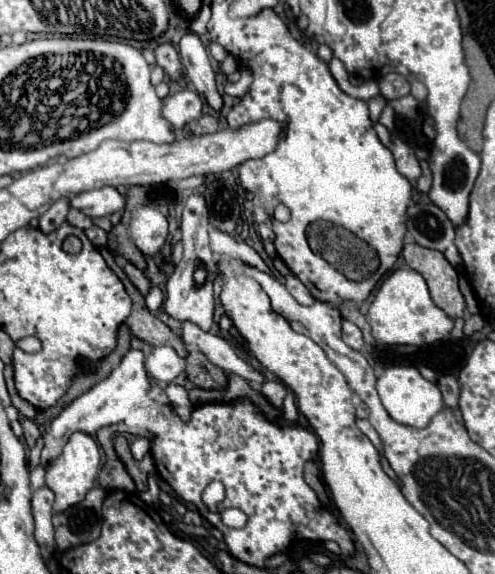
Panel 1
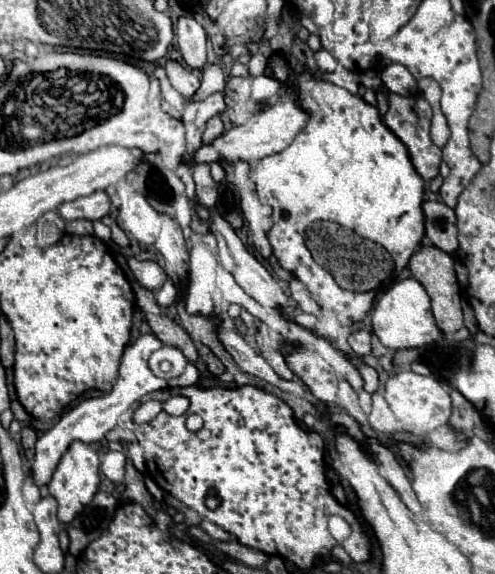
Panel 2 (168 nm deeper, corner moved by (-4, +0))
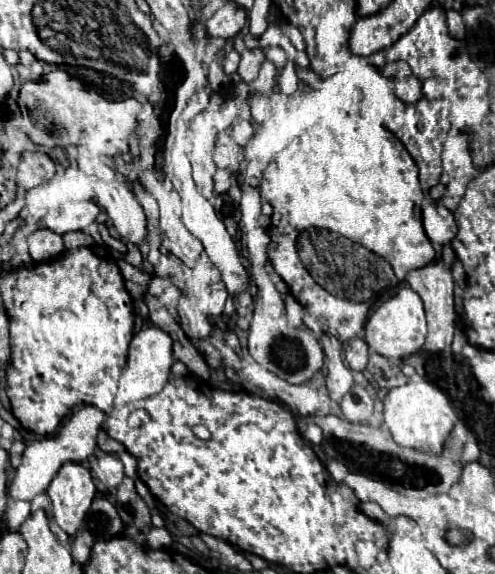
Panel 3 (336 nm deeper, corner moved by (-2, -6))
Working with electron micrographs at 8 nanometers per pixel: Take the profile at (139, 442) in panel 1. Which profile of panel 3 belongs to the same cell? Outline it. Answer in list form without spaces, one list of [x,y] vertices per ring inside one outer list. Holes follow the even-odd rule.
[[[120,452],[116,458],[122,462],[122,466],[124,466],[124,474],[126,474],[128,478],[136,480],[136,478],[138,478],[138,472],[136,472],[136,462],[134,462],[134,458],[132,458],[128,452]]]

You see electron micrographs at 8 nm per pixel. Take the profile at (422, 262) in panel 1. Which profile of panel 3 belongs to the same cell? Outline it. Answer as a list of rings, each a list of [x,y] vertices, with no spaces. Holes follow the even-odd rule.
[[[432,262],[424,268],[412,270],[408,274],[408,284],[416,294],[422,298],[424,310],[426,310],[426,322],[428,322],[428,334],[424,342],[424,350],[428,352],[442,352],[450,346],[452,334],[454,334],[454,290],[452,290],[452,276],[440,268],[438,262]]]

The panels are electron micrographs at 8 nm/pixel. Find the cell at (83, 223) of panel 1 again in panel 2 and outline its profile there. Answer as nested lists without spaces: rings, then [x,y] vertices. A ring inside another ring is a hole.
[[[72,220],[66,224],[66,232],[76,234],[76,236],[92,234],[92,222],[90,220]]]

